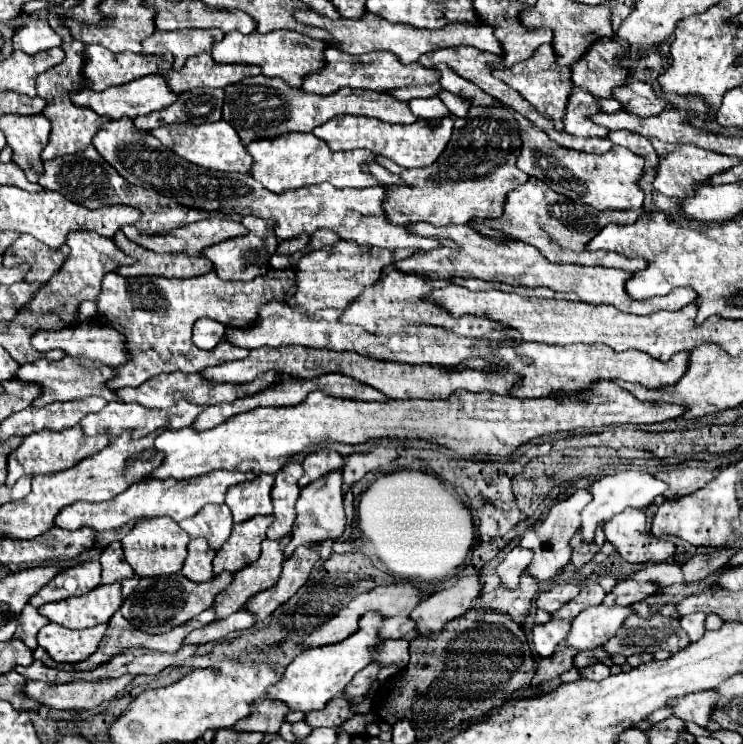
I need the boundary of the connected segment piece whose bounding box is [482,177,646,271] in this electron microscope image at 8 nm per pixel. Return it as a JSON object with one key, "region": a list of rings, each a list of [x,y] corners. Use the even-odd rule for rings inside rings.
{"region":[[[530,177],[522,187],[516,191],[510,191],[504,203],[504,213],[498,219],[486,219],[482,221],[486,227],[494,231],[502,231],[506,235],[512,235],[516,239],[522,239],[526,243],[532,243],[538,247],[538,251],[550,261],[550,263],[578,263],[578,265],[604,265],[604,267],[618,267],[624,271],[636,271],[646,267],[644,259],[628,259],[618,253],[598,253],[594,259],[584,259],[582,251],[584,245],[598,235],[600,229],[604,229],[610,223],[626,225],[630,221],[636,221],[640,217],[638,211],[634,209],[614,209],[614,211],[598,211],[586,203],[570,201],[570,199],[558,199],[556,191],[552,191],[546,183]],[[558,205],[558,207],[556,207]]]}

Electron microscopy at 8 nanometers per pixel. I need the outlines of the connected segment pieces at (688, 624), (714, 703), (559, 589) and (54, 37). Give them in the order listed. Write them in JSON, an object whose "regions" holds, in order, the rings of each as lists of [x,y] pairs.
{"regions":[[[[692,613],[680,619],[684,631],[690,635],[692,641],[698,641],[704,635],[704,621],[706,621],[706,613]]],[[[702,691],[702,693],[694,693],[694,695],[686,695],[682,699],[676,699],[670,707],[674,709],[674,715],[680,717],[684,723],[692,721],[700,727],[706,727],[712,713],[718,707],[722,695],[718,695],[716,691]]],[[[566,583],[566,585],[554,585],[552,589],[546,589],[546,591],[540,591],[538,593],[538,607],[548,611],[548,613],[554,613],[558,611],[564,603],[568,603],[570,599],[574,599],[580,591],[580,585],[576,583]]],[[[34,19],[18,27],[14,35],[14,49],[26,51],[28,55],[50,49],[50,47],[60,47],[62,39],[60,35],[46,23],[46,19]]]]}

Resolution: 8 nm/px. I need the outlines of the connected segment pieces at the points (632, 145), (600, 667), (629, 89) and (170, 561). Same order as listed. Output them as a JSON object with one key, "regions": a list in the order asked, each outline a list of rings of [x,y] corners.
{"regions":[[[[623,130],[610,131],[608,137],[614,145],[624,146],[639,156],[646,155],[643,157],[646,159],[646,166],[654,168],[658,165],[659,156],[649,139],[637,133]]],[[[596,663],[596,665],[592,665],[592,667],[580,669],[580,673],[582,673],[584,679],[596,679],[596,681],[602,681],[602,679],[606,679],[606,677],[610,675],[610,667],[604,665],[604,663]]],[[[626,79],[624,85],[614,87],[612,97],[616,101],[620,101],[622,111],[626,113],[634,113],[638,117],[648,117],[648,115],[656,115],[662,113],[666,109],[666,101],[656,97],[652,87],[648,83],[636,81],[636,79]]],[[[154,517],[146,521],[138,521],[132,531],[122,539],[122,549],[126,561],[132,565],[134,573],[140,577],[154,577],[154,575],[172,575],[180,573],[182,563],[186,559],[186,545],[190,535],[182,531],[182,527],[166,517]]]]}

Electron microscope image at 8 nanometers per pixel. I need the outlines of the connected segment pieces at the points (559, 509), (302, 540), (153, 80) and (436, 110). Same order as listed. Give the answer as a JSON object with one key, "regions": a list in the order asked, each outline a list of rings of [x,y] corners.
{"regions":[[[[590,487],[586,489],[576,489],[570,497],[566,497],[564,501],[558,501],[550,511],[548,511],[548,517],[544,519],[544,523],[536,529],[530,529],[526,531],[526,535],[520,537],[520,545],[522,547],[528,547],[534,553],[534,559],[532,563],[528,565],[528,571],[530,575],[536,575],[538,581],[546,581],[550,577],[554,577],[554,573],[558,569],[562,569],[564,565],[570,563],[570,555],[572,555],[572,537],[574,533],[580,529],[580,513],[582,509],[592,501],[592,493],[590,493]]],[[[334,469],[320,479],[312,481],[300,491],[298,503],[296,503],[296,521],[292,527],[292,543],[286,547],[286,557],[292,555],[292,551],[298,545],[314,545],[326,539],[338,539],[344,533],[346,527],[346,515],[344,515],[344,491],[342,491],[342,471]]],[[[146,75],[142,79],[134,79],[122,87],[108,87],[106,91],[92,91],[92,89],[80,89],[70,93],[70,101],[78,107],[90,107],[92,111],[96,111],[98,115],[104,115],[112,121],[118,121],[122,117],[138,117],[138,115],[148,115],[154,111],[162,111],[166,107],[170,107],[174,101],[178,99],[178,95],[174,95],[168,87],[166,81],[158,75]]],[[[428,97],[428,99],[410,99],[408,101],[410,111],[416,117],[424,117],[424,119],[434,119],[434,117],[442,117],[448,115],[448,107],[438,99],[438,97]]]]}

